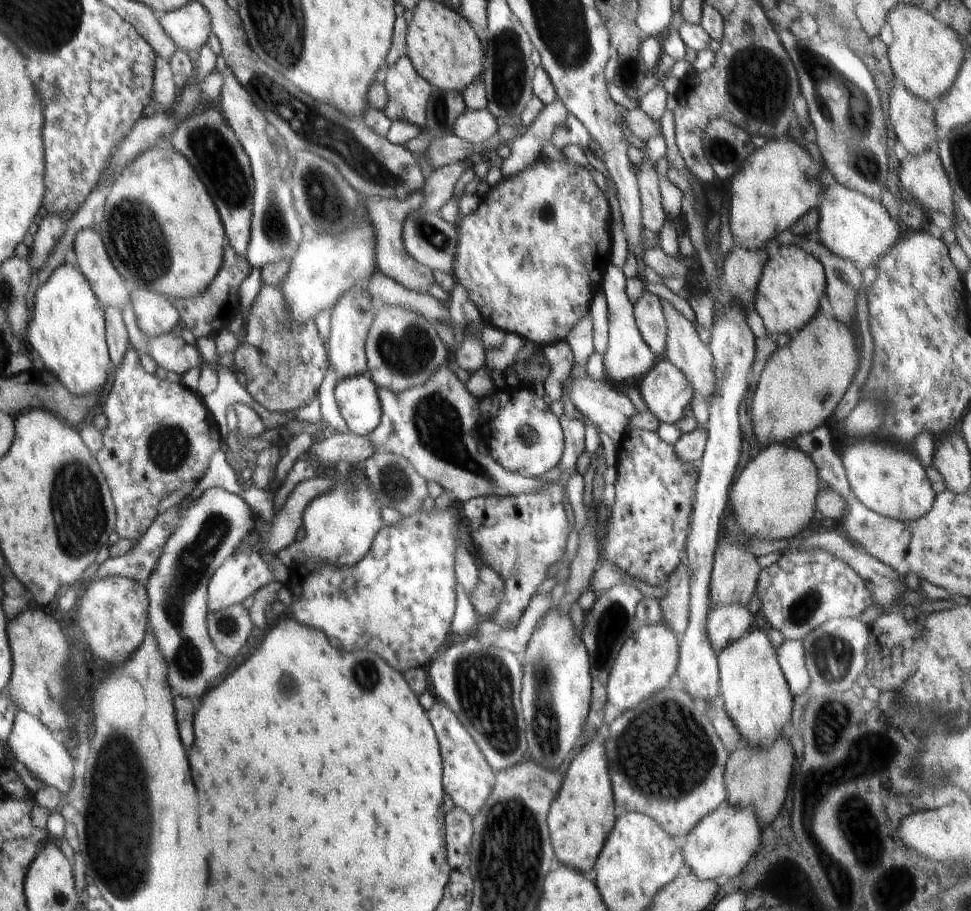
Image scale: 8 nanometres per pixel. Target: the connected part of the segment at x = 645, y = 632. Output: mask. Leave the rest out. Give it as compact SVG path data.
M664 622L642 625L620 647L609 672L607 702L620 712L630 710L668 686L670 677L677 672L679 645L677 637Z

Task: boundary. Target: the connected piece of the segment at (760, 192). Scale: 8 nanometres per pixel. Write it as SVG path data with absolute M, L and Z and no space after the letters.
M770 140L762 149L755 148L746 164L732 177L730 182L729 227L738 243L746 250L758 251L787 228L791 228L800 218L807 216L808 210L818 207L820 186L815 179L807 176L808 166L812 164L810 154L802 150L792 140Z

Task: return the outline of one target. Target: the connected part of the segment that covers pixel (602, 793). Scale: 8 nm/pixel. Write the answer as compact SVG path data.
M597 733L589 743L580 744L564 770L558 794L552 801L547 823L549 841L555 854L555 865L570 867L579 873L590 872L615 825L617 809L609 774L604 738Z

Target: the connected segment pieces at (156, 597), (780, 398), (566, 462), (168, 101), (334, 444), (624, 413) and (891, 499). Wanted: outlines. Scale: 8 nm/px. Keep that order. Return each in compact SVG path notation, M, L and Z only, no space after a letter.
M222 488L206 490L178 522L147 582L150 629L168 664L170 686L180 696L202 696L212 680L226 672L232 660L219 653L207 631L207 586L213 572L254 530L255 516L245 499Z
M823 304L815 318L792 335L788 346L780 347L765 362L752 397L750 414L752 433L760 450L767 449L772 443L785 444L824 426L850 388L858 368L856 338L836 322Z
M563 415L560 417L559 421L564 435L564 448L559 464L564 472L559 480L560 483L556 484L566 490L565 486L568 479L576 472L577 459L586 450L586 424L580 420L566 418Z
M160 55L155 56L155 84L153 84L153 95L156 106L153 111L168 112L176 98L176 84L172 77L170 63Z
M334 433L319 438L318 441L311 445L310 452L323 462L336 465L339 462L348 462L350 465L362 463L373 450L373 445L368 437L355 435L352 433Z
M571 373L566 378L563 386L563 392L568 392L570 400L574 406L588 419L594 426L597 425L602 432L605 432L614 441L620 441L626 435L626 426L630 424L633 416L636 416L638 410L628 397L612 388L607 382L597 382L587 374L586 377L576 379Z
M874 440L844 442L842 462L855 497L866 507L883 517L913 521L928 514L937 493L931 487L925 468L912 448L882 446Z

